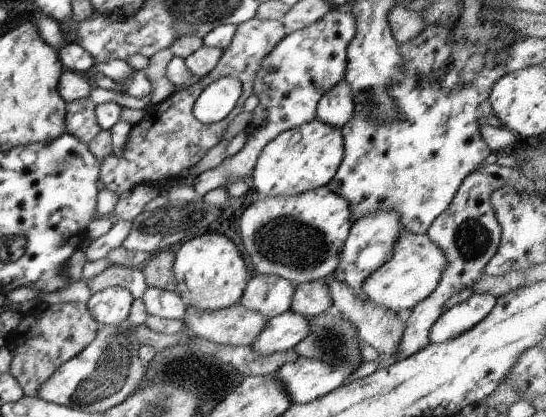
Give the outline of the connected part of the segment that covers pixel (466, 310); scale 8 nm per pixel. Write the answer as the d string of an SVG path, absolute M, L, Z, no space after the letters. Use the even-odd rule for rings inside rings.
M471 294L464 301L442 313L429 328L428 340L431 344L453 339L487 315L496 299L489 294Z

